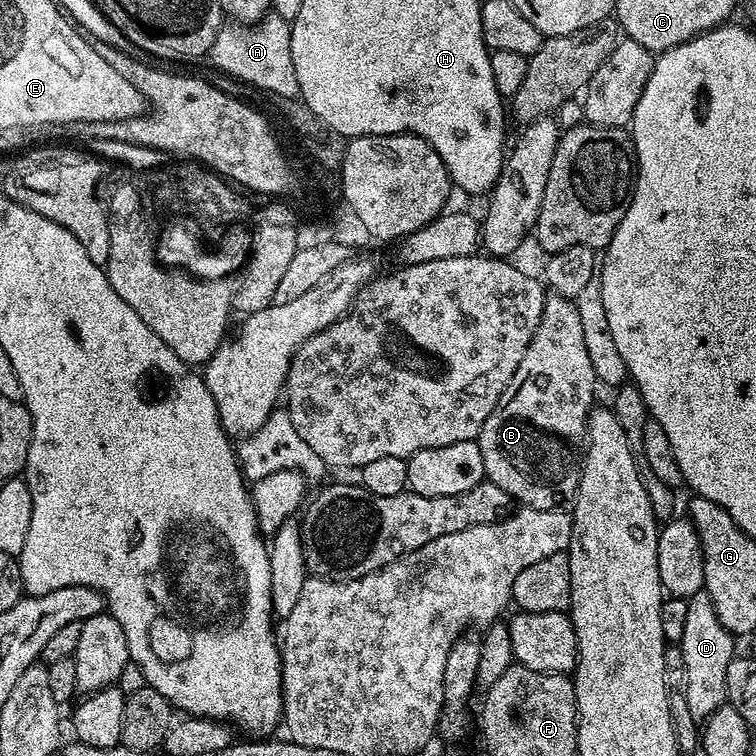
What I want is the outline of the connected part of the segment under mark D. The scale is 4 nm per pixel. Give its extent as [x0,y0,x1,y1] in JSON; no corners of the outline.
[678,591,737,722]

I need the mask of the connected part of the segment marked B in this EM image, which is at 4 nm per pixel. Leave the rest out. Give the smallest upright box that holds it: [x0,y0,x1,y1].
[478,295,598,509]

